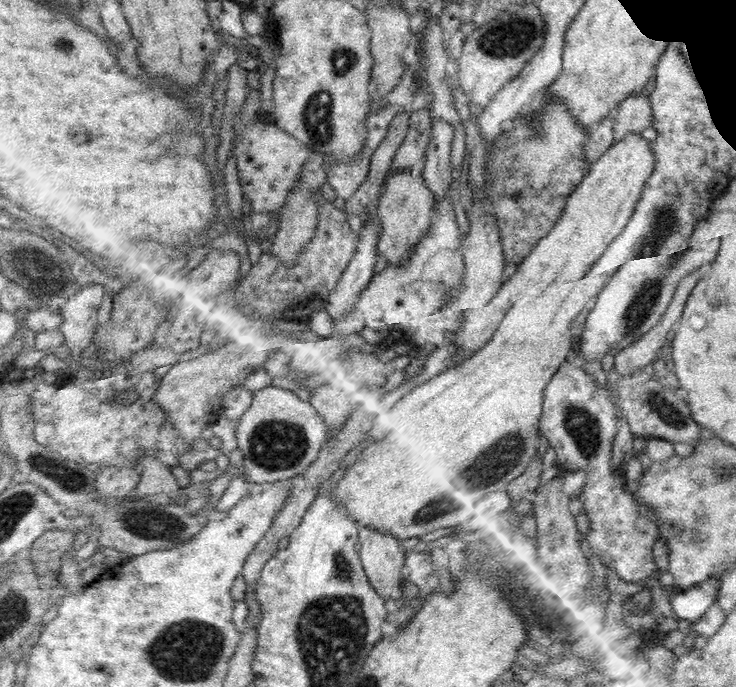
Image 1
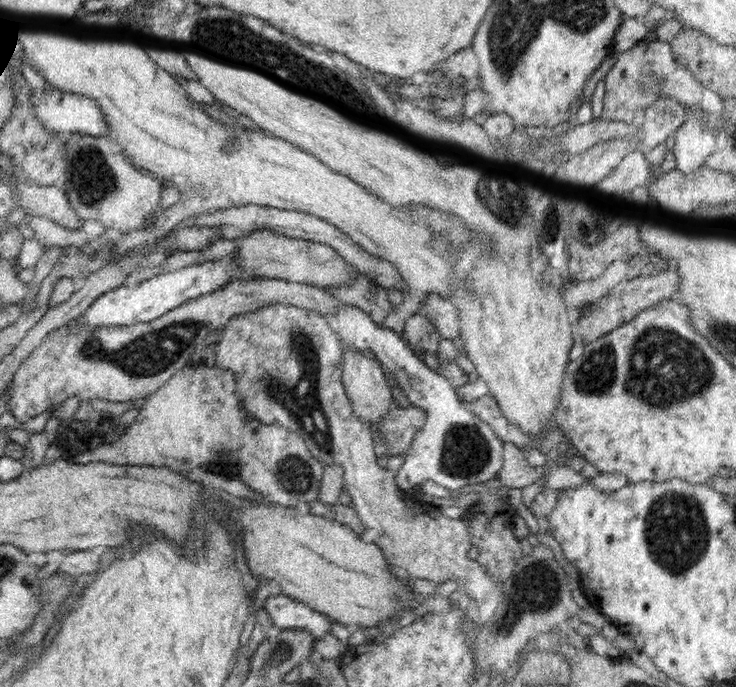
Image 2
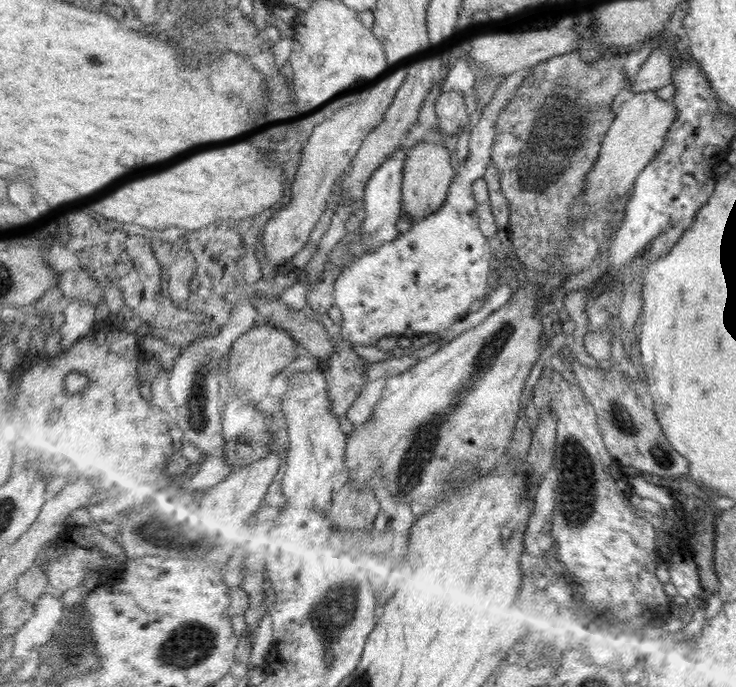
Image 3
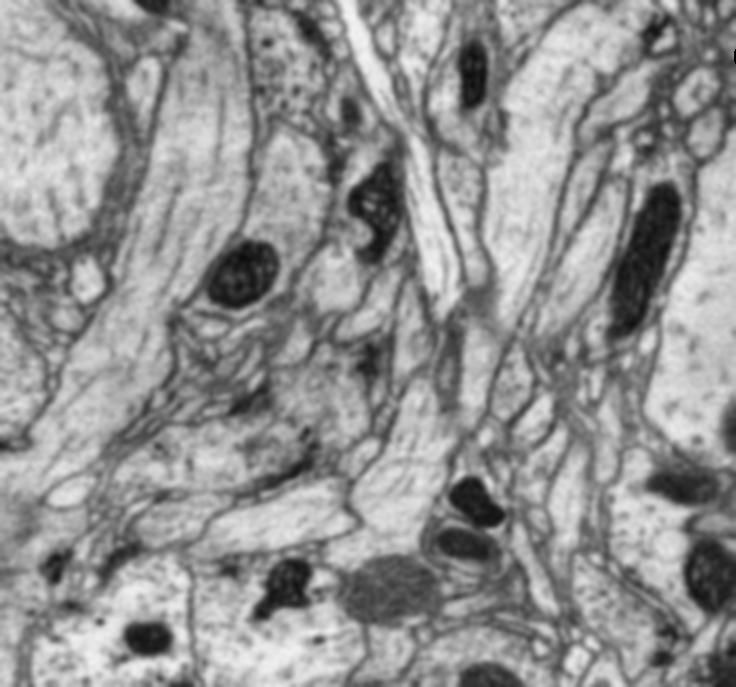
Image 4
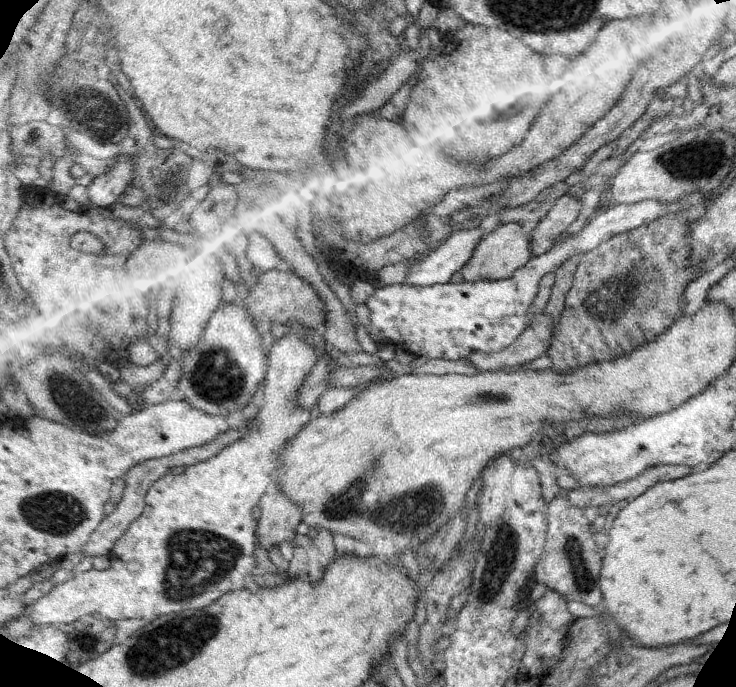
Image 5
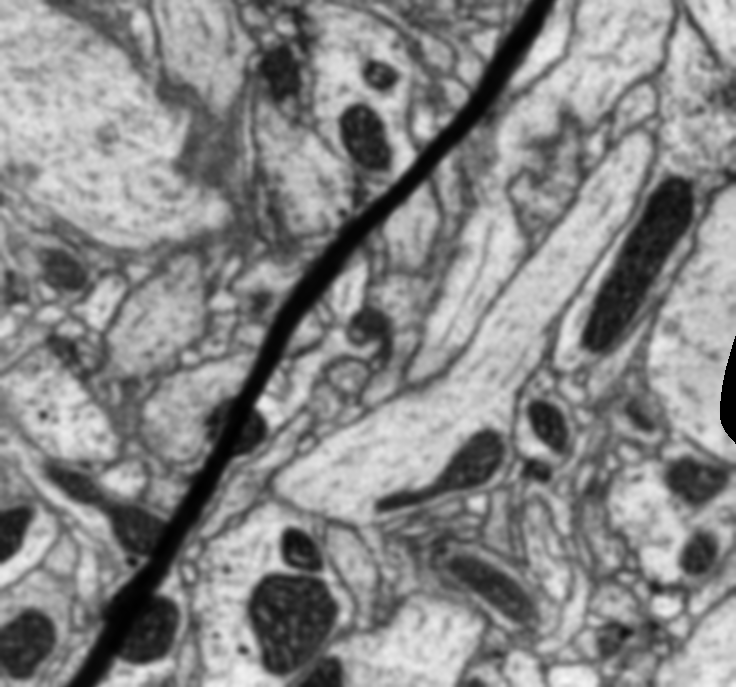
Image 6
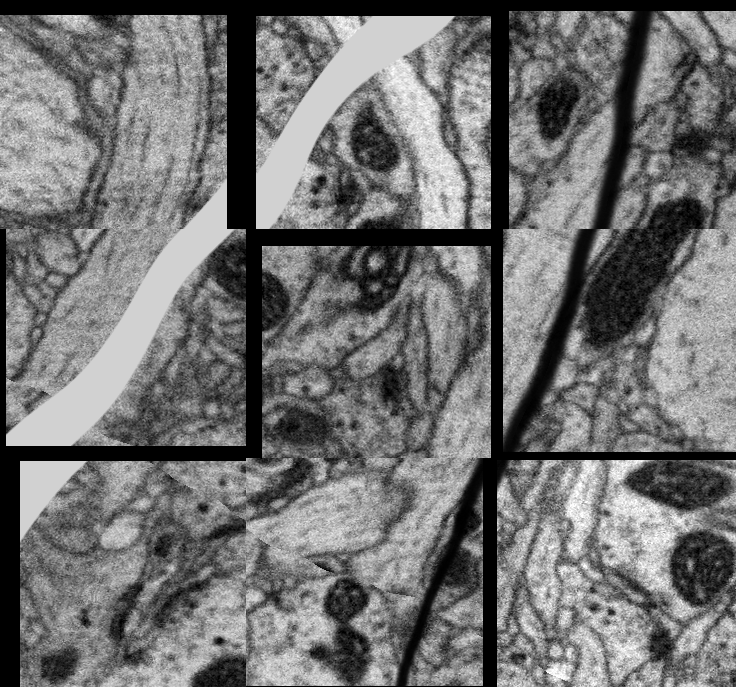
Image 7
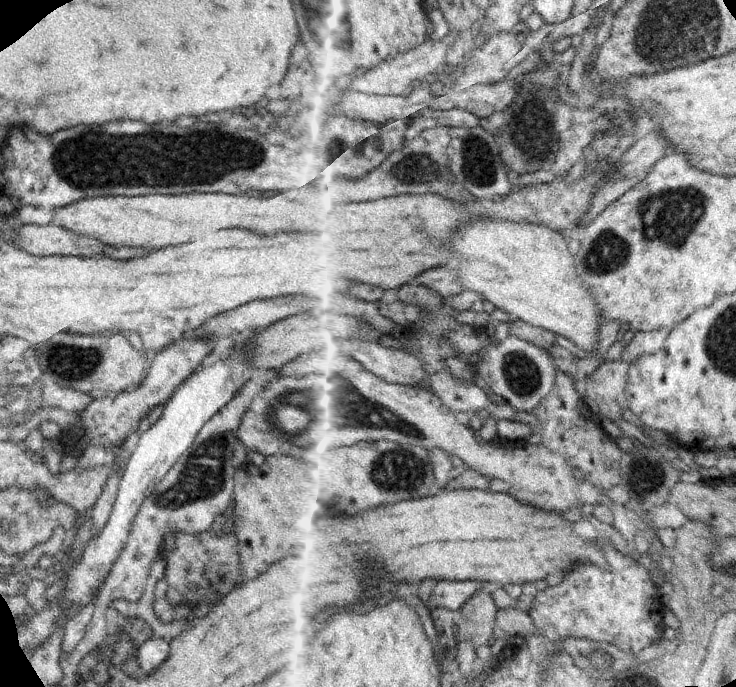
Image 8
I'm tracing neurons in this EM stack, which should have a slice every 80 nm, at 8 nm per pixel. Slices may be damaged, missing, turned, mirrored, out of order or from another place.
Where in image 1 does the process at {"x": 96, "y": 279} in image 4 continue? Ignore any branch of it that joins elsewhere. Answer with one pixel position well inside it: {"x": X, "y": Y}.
{"x": 80, "y": 323}

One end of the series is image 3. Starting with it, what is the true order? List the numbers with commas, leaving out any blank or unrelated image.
3, 5, 1, 6, 2, 8, 7, 4

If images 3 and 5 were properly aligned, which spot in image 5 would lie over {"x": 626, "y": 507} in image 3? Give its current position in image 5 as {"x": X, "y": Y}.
{"x": 519, "y": 627}

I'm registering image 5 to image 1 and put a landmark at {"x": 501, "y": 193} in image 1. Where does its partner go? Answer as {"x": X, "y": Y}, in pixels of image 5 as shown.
{"x": 578, "y": 294}

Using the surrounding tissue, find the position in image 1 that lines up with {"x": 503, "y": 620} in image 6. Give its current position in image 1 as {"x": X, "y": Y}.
{"x": 533, "y": 632}

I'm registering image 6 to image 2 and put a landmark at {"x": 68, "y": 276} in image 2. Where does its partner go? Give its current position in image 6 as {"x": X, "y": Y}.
{"x": 457, "y": 57}

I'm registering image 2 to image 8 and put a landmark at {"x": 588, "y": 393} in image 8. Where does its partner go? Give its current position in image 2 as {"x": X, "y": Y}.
{"x": 521, "y": 496}

